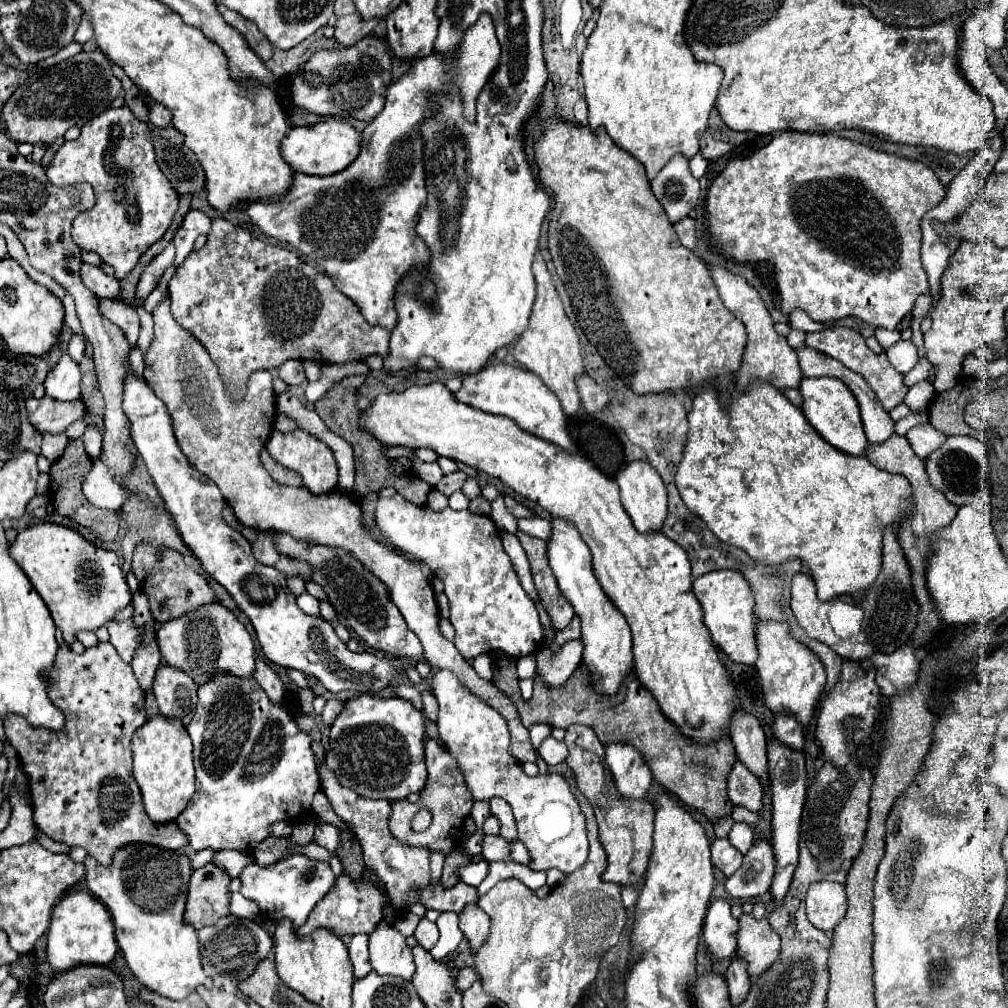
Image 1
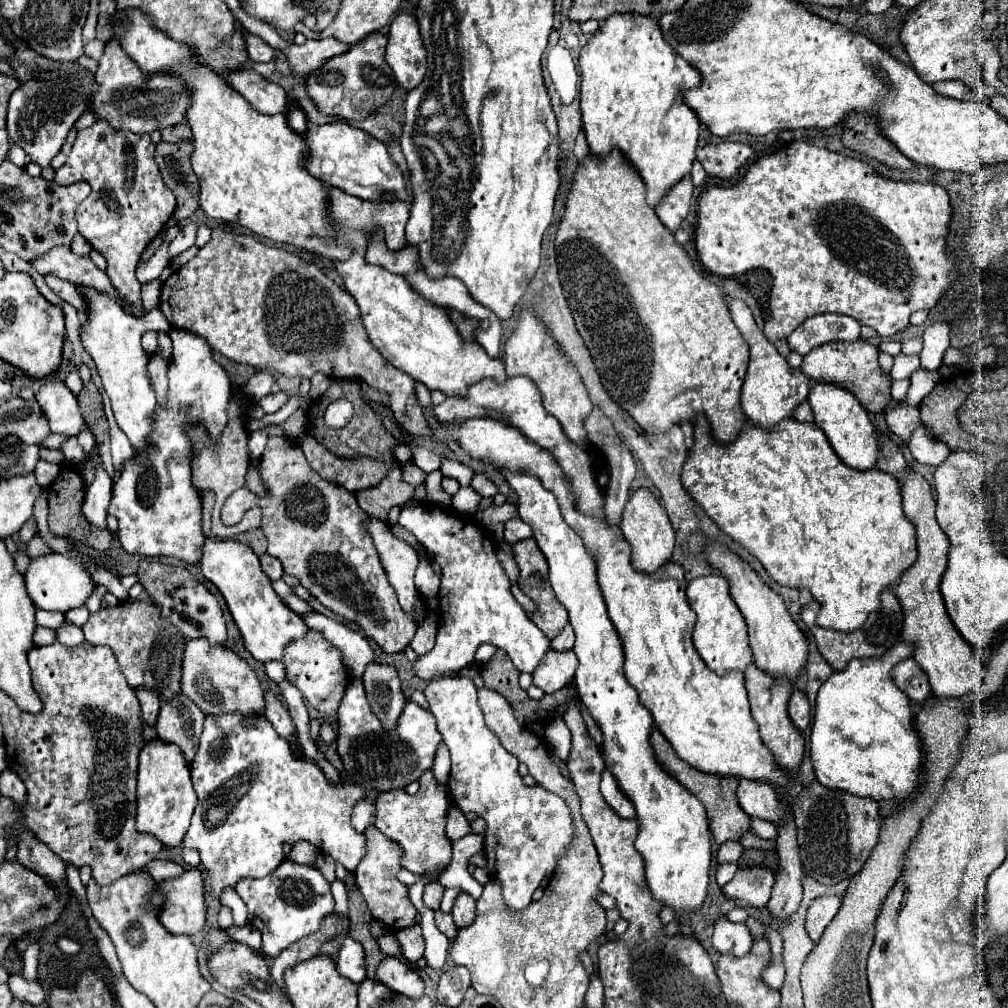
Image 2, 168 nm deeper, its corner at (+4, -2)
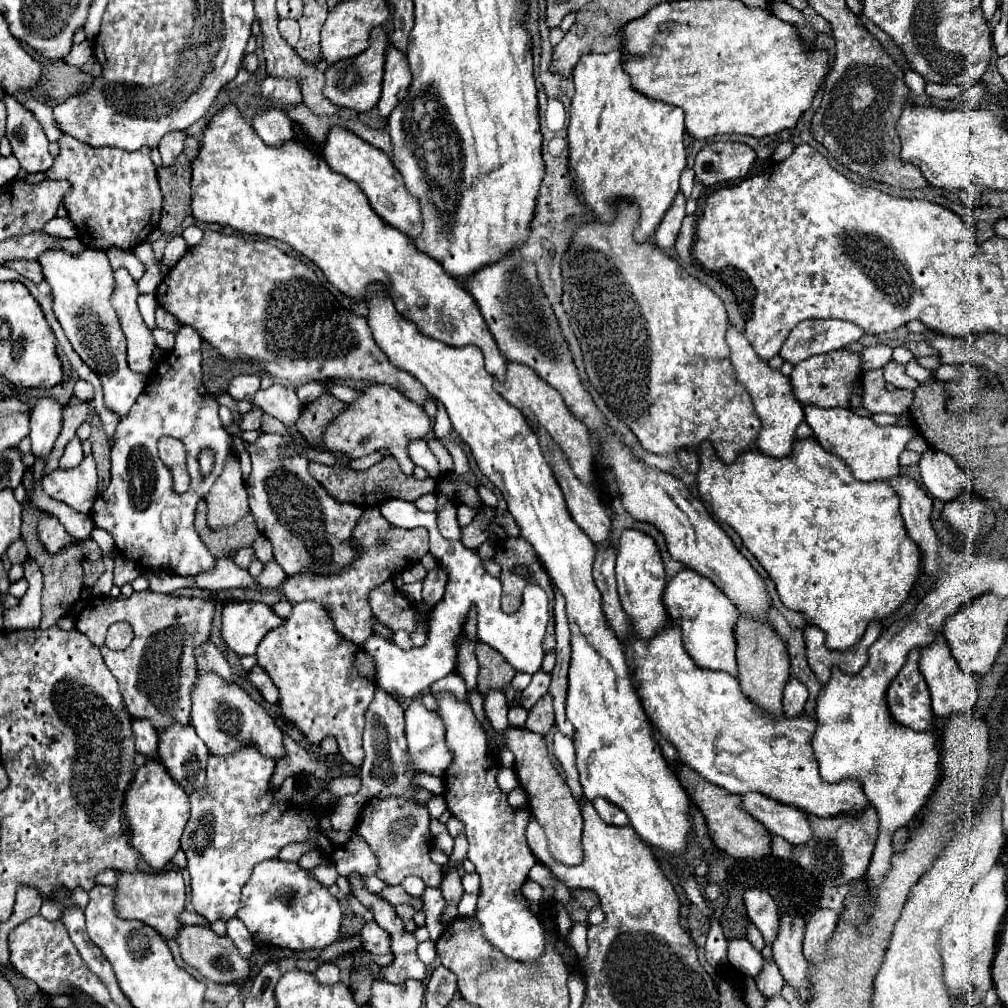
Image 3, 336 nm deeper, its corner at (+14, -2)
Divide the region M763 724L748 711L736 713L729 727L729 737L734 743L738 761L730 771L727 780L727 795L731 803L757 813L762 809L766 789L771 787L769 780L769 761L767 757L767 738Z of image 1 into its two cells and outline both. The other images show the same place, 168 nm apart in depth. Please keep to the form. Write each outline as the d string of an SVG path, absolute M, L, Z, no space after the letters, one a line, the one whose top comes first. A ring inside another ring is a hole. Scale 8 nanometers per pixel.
M748 711L736 713L729 727L729 737L734 743L738 761L750 769L763 787L769 789L769 761L767 738L763 724Z
M735 762L727 780L727 795L731 803L757 813L762 809L766 788L742 762Z

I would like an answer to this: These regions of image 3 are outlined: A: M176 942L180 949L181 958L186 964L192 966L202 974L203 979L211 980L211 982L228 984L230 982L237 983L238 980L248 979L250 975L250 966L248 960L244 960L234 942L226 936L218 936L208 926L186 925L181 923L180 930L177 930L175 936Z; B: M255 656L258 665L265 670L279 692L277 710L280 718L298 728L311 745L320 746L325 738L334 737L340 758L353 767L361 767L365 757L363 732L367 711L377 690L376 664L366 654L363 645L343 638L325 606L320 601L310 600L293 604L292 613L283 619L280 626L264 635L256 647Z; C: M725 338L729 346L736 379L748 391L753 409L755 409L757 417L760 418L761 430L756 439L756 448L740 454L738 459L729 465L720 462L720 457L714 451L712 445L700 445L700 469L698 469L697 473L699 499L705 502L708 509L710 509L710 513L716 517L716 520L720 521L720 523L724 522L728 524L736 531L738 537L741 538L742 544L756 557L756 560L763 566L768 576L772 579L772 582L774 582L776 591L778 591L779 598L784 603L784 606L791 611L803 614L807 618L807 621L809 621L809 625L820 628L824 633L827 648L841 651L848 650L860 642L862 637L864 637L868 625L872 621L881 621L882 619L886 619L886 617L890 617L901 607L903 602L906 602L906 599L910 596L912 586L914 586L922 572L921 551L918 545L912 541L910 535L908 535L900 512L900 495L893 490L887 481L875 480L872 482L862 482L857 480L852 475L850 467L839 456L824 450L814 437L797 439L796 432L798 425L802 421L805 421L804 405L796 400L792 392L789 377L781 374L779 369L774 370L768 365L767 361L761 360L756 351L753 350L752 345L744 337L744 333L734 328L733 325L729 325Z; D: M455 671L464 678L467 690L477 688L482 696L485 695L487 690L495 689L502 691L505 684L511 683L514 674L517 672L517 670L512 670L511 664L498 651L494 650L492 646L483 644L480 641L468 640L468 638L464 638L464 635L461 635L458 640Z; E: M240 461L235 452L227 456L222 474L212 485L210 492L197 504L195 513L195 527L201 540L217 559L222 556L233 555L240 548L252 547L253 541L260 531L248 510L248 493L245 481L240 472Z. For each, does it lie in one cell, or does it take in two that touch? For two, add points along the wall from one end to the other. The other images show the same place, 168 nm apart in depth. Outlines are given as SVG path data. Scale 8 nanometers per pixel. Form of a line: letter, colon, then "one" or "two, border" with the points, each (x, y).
A: one
B: one
C: two, border (797, 439), (793, 443), (791, 451), (783, 457), (765, 455), (756, 447)
D: two, border (477, 641), (474, 648), (478, 665), (477, 687)
E: two, border (204, 499), (206, 520), (211, 528), (221, 528), (233, 523), (245, 513), (250, 513)

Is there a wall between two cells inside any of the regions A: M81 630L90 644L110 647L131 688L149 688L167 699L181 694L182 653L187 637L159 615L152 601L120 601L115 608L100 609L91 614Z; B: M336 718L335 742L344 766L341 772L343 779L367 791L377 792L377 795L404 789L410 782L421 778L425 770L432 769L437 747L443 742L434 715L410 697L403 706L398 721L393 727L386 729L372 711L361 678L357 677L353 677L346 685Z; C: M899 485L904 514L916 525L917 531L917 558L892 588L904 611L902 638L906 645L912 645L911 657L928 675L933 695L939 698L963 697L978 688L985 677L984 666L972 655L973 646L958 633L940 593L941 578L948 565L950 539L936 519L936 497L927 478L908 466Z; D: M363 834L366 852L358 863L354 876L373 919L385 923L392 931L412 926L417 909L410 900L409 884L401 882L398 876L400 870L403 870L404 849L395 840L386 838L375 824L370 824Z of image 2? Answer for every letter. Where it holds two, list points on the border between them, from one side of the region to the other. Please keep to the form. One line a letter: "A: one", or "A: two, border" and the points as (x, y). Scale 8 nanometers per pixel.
A: one
B: one
C: one
D: one

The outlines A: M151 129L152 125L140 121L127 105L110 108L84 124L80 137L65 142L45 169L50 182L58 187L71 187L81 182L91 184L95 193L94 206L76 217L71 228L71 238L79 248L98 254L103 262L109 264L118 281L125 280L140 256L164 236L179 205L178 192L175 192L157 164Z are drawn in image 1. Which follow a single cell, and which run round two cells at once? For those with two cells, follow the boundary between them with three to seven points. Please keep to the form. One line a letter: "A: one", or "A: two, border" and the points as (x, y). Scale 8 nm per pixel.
A: one

